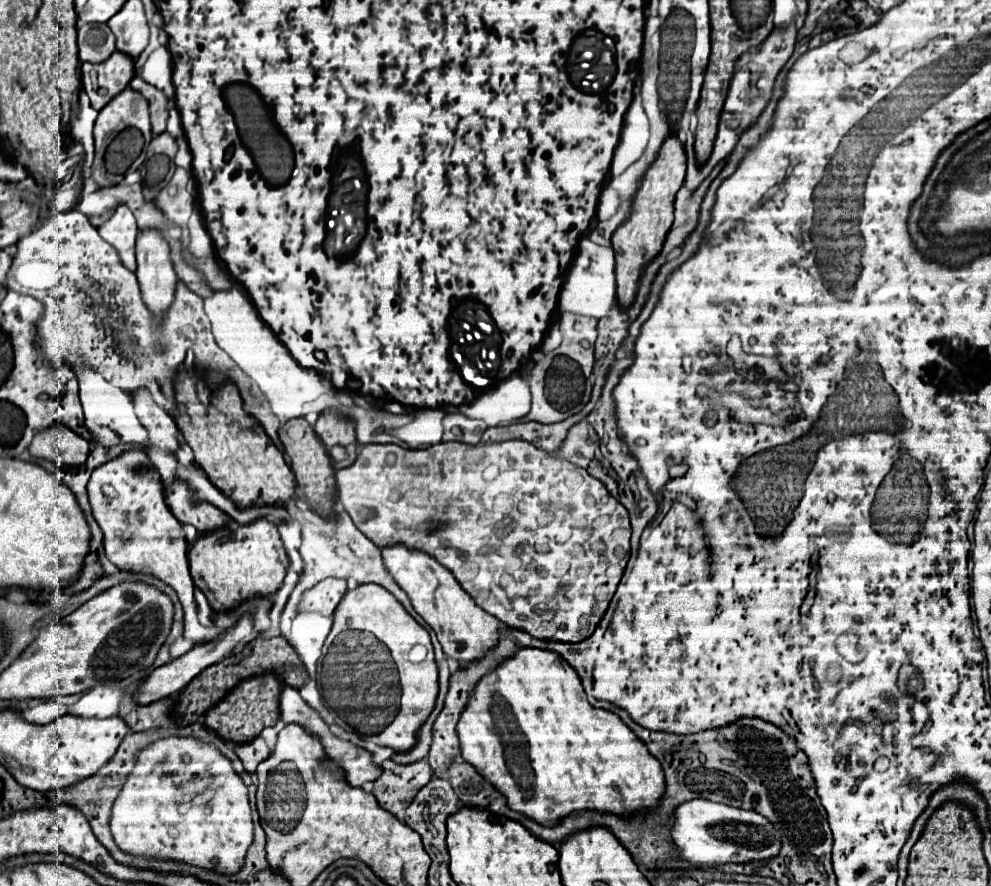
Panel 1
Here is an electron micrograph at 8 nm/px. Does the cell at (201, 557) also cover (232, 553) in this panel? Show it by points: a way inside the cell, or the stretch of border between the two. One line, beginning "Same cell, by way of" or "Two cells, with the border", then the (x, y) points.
Same cell, by way of (216, 557)

